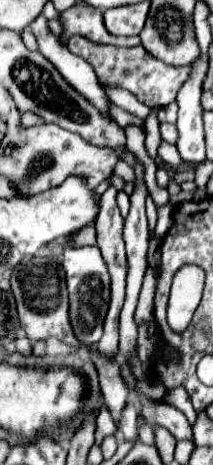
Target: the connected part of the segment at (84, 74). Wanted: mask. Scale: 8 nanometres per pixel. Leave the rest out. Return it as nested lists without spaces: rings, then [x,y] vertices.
[[[39,16],[33,24],[31,24],[31,32],[37,38],[39,44],[39,52],[61,72],[61,76],[77,90],[81,92],[91,104],[95,104],[103,116],[109,116],[107,112],[107,94],[101,90],[99,80],[95,78],[95,70],[91,70],[91,66],[71,54],[63,44],[59,44],[57,36],[53,36],[47,30],[47,18]]]

